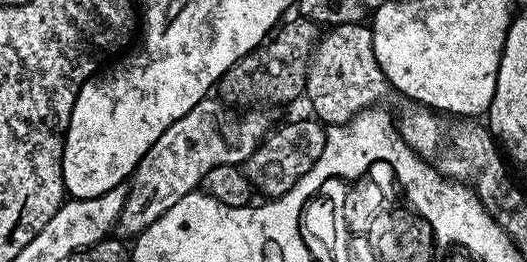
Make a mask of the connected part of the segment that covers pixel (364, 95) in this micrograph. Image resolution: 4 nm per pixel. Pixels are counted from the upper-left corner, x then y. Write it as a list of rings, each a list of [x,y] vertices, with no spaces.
[[[362,22],[340,24],[327,29],[319,37],[310,55],[310,71],[306,73],[305,97],[310,98],[313,117],[323,124],[340,126],[351,122],[362,110],[371,109],[388,90],[380,64],[374,61],[372,29]]]

